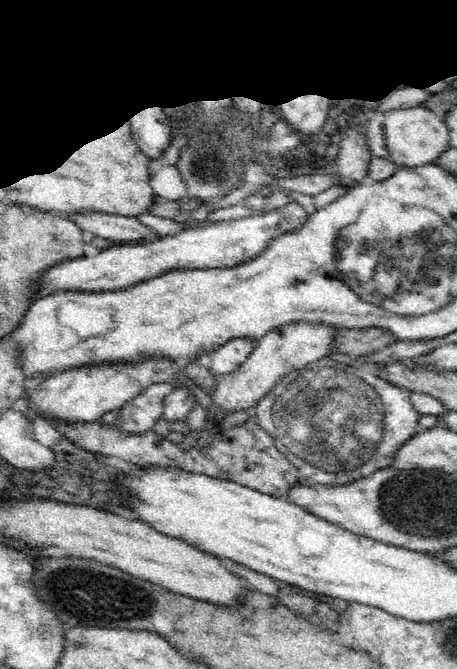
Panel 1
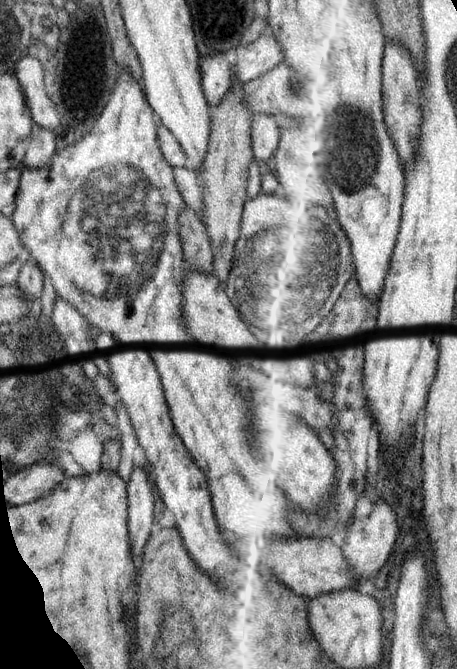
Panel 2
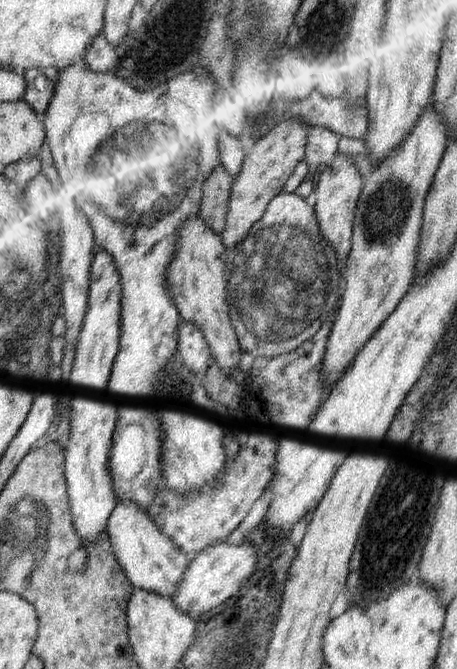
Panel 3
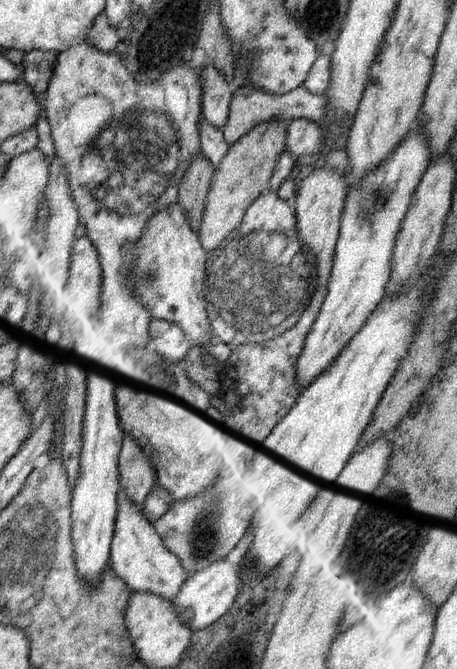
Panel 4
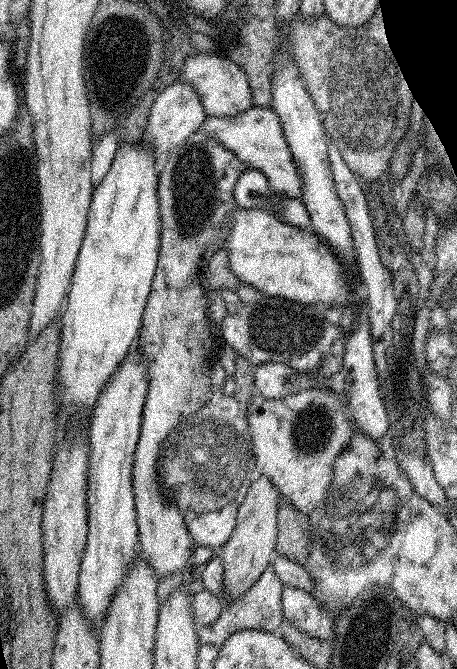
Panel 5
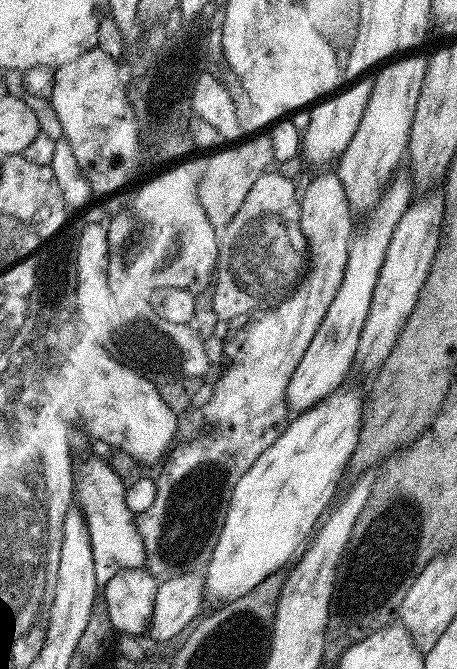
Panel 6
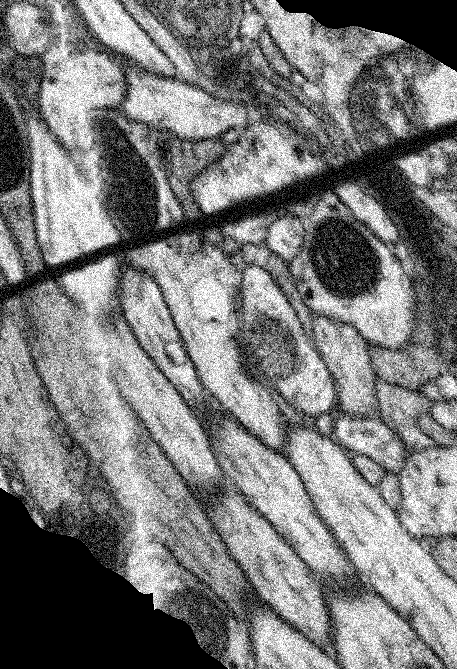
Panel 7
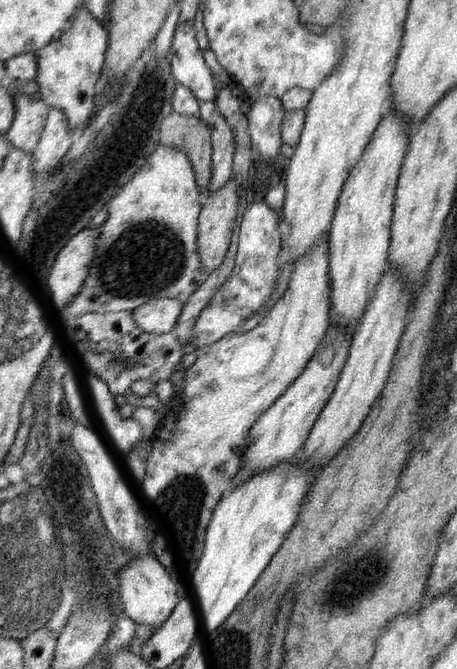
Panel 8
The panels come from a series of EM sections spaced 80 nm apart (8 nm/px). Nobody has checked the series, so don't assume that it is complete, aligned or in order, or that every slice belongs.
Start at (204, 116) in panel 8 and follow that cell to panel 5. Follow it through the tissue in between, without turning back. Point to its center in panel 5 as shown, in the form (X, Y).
(258, 607)

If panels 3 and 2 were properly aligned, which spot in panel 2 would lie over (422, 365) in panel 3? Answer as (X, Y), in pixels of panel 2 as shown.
(454, 263)

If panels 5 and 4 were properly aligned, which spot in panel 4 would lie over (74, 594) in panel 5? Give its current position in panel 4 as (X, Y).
(420, 185)

